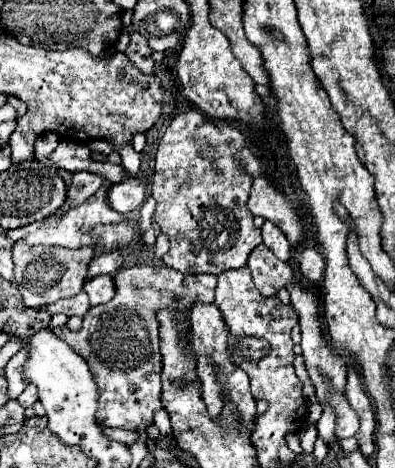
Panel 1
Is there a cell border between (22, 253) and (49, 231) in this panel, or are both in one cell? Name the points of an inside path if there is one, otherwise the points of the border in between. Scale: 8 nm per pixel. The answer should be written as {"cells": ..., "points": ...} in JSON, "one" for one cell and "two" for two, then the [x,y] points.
{"cells":"two","points":[[15,242],[23,240],[30,246],[59,246],[74,250],[86,246],[88,248],[95,247]]}

